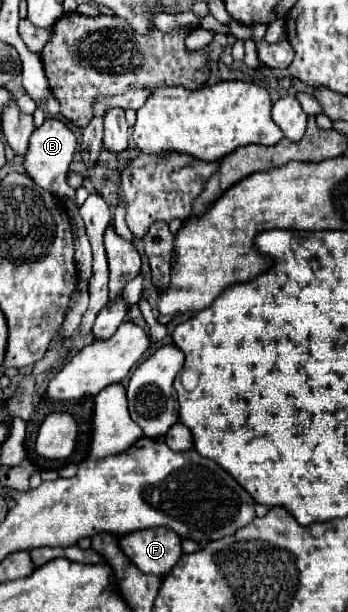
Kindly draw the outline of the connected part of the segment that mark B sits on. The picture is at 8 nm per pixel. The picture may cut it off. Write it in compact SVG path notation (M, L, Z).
M46 118L44 124L40 128L34 130L32 138L30 138L30 150L24 158L24 166L30 178L34 178L34 182L38 186L42 186L44 190L50 190L50 194L58 196L58 198L72 198L72 202L76 202L76 192L70 190L70 186L66 186L66 174L70 168L70 162L74 158L78 140L76 134L66 126L66 122L58 120L58 118Z

